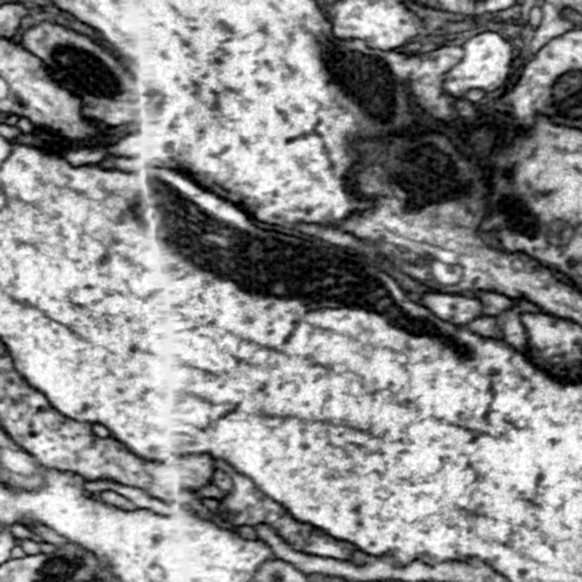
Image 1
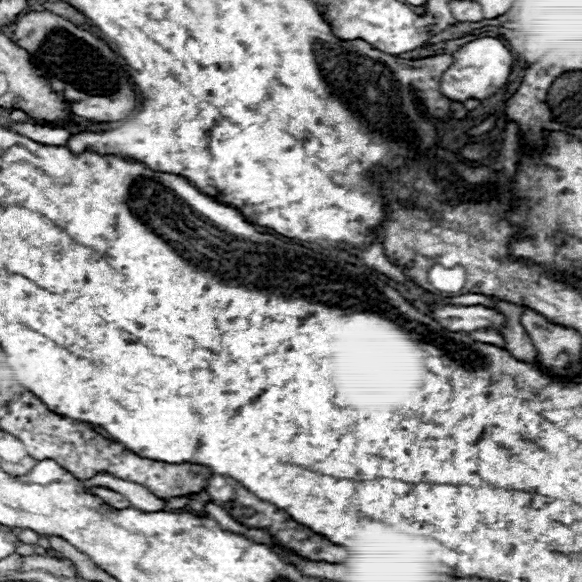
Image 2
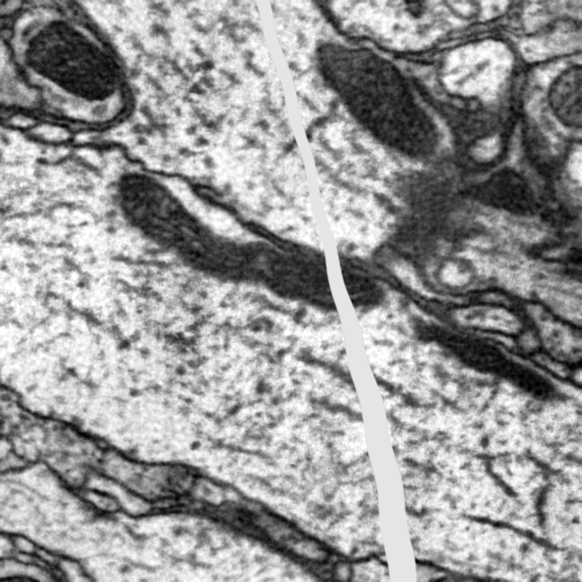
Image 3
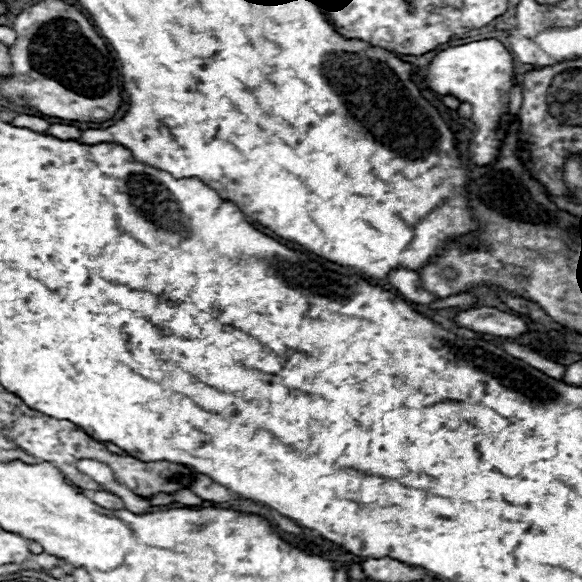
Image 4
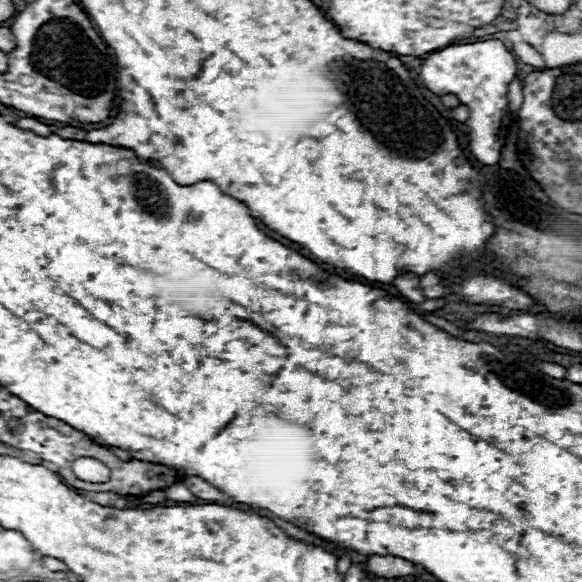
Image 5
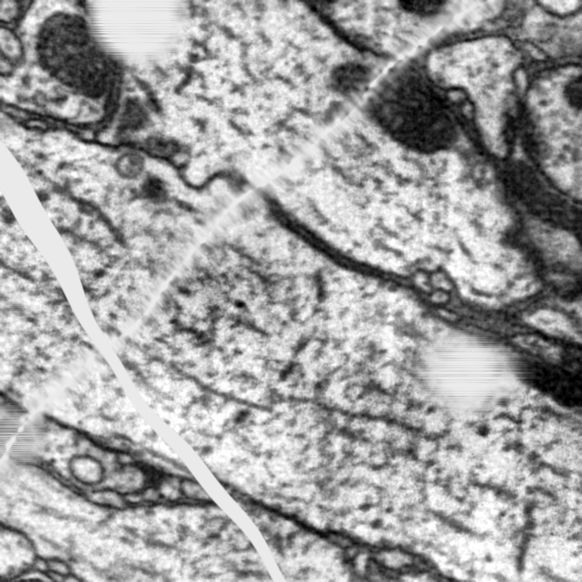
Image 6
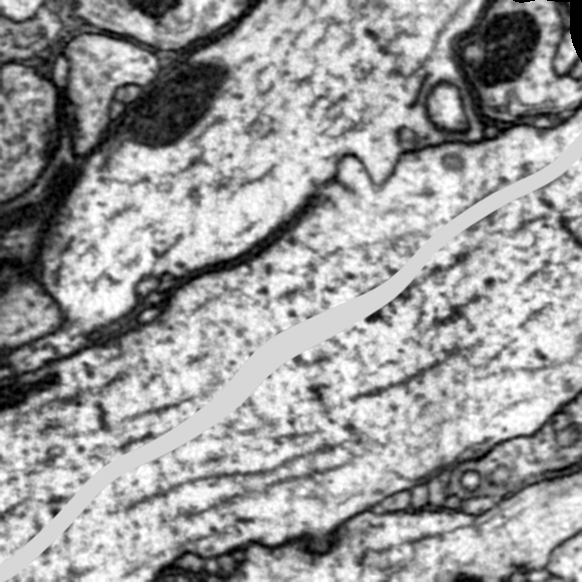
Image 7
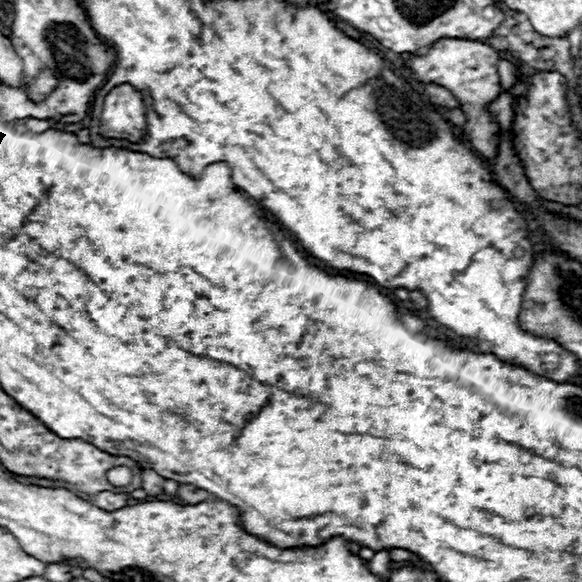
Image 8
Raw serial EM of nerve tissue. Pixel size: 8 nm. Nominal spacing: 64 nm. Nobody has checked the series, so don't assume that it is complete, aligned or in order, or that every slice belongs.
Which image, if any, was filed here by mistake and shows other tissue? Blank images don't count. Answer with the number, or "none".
none

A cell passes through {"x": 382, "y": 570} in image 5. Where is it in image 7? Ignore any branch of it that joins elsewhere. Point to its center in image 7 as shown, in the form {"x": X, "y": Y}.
{"x": 194, "y": 563}

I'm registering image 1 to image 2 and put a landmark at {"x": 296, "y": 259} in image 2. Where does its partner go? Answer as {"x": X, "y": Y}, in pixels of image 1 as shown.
{"x": 296, "y": 253}

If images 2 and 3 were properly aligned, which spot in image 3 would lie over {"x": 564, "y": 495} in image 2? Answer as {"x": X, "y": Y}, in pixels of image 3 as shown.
{"x": 574, "y": 493}

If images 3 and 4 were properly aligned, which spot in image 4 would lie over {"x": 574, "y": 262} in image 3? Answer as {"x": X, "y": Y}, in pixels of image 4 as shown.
{"x": 564, "y": 264}

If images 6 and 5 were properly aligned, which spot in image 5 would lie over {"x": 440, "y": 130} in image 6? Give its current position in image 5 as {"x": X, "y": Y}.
{"x": 432, "y": 137}

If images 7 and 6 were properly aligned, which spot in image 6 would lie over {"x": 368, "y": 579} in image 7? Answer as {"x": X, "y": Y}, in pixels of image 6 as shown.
{"x": 220, "y": 567}

